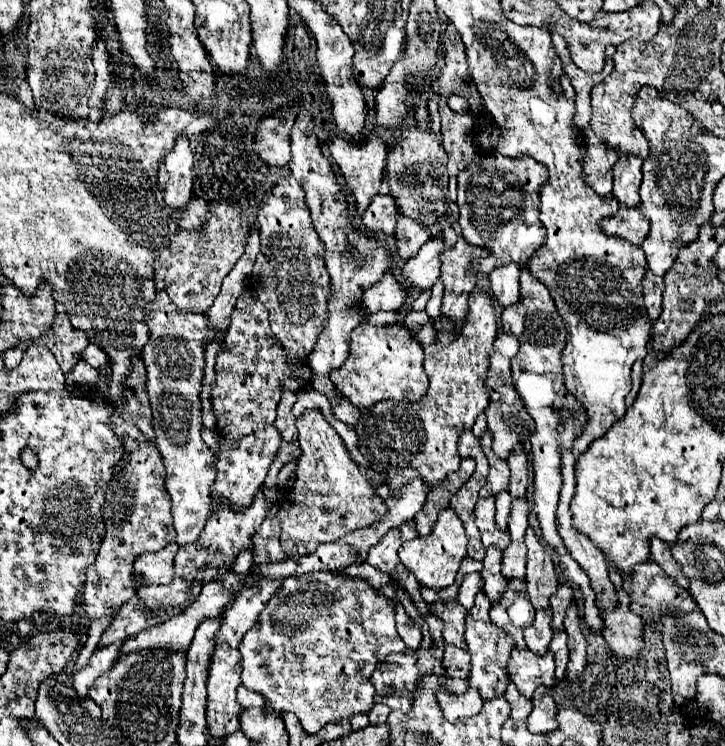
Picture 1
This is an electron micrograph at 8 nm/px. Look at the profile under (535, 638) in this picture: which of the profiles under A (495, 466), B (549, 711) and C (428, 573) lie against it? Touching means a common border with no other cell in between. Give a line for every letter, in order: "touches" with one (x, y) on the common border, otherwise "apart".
A: apart
B: apart
C: apart

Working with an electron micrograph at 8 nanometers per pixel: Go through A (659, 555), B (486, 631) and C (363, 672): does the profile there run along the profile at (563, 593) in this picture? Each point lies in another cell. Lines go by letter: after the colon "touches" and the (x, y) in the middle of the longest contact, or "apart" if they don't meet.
A: apart
B: apart
C: apart

